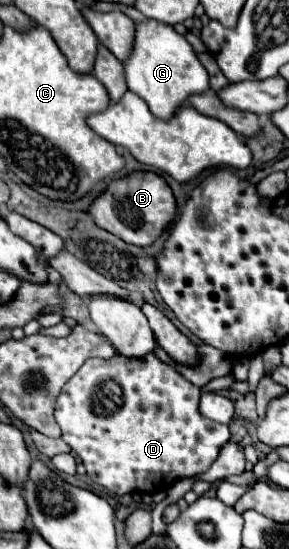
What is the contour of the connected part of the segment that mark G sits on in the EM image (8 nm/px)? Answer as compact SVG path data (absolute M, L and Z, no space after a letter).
M153 19L135 23L133 51L125 59L123 69L129 91L137 93L159 119L169 119L191 93L203 93L209 89L209 75L201 61L197 61L197 55L187 39L173 27Z

